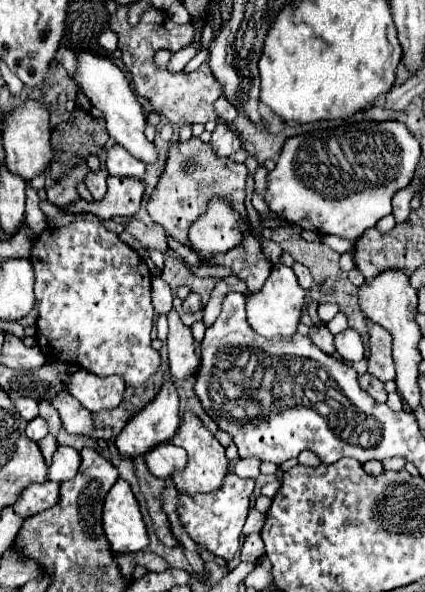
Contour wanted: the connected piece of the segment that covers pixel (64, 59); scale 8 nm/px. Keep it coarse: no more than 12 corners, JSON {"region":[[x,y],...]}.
{"region":[[59,47],[55,61],[73,73],[77,67],[75,53]]}

